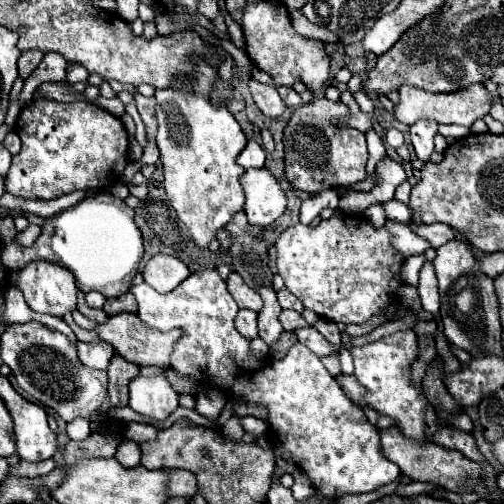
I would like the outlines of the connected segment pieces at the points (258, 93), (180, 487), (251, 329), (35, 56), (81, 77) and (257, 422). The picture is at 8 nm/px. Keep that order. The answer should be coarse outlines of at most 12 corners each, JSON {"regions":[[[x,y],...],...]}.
{"regions":[[[250,79],[250,93],[268,117],[286,111],[274,85]],[[166,469],[168,495],[196,493],[196,477],[184,469]],[[240,309],[236,329],[246,339],[258,337],[256,313]],[[22,51],[18,73],[26,79],[38,67],[42,51]],[[68,63],[68,83],[88,79],[86,67],[80,63]],[[253,416],[241,418],[245,432],[259,437],[268,430],[265,421]]]}

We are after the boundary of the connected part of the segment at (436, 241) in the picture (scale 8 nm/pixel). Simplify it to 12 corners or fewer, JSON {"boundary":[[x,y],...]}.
{"boundary":[[412,225],[430,245],[444,245],[456,239],[454,229],[434,225]]}

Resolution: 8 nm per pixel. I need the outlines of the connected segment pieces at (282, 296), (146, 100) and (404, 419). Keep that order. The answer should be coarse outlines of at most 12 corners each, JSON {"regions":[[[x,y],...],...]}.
{"regions":[[[288,289],[278,291],[282,309],[304,311],[302,301]],[[136,93],[138,113],[150,141],[156,139],[156,101]],[[414,331],[352,347],[360,407],[426,441],[426,393],[412,381]]]}

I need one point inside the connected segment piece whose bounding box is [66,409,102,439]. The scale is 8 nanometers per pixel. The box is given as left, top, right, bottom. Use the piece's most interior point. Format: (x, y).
(79, 428)

